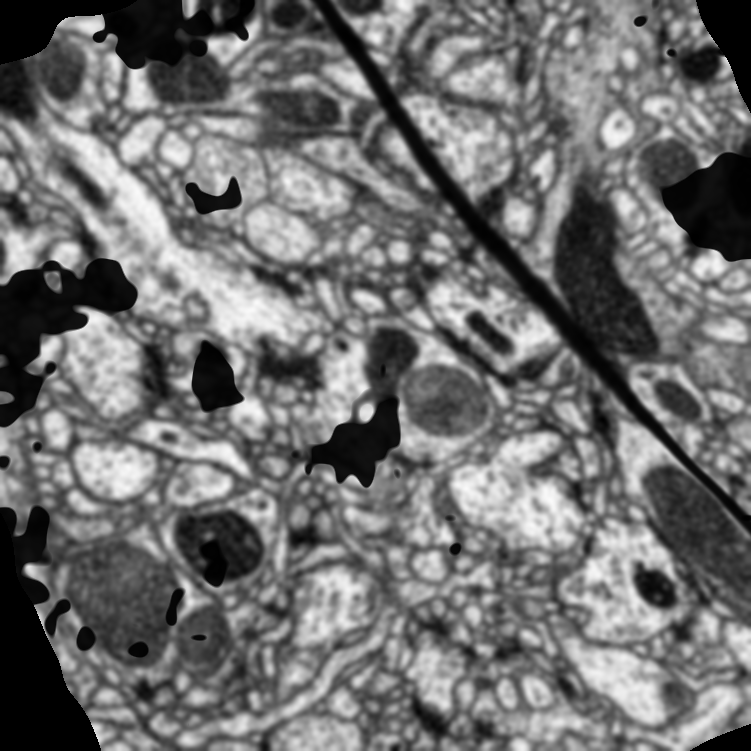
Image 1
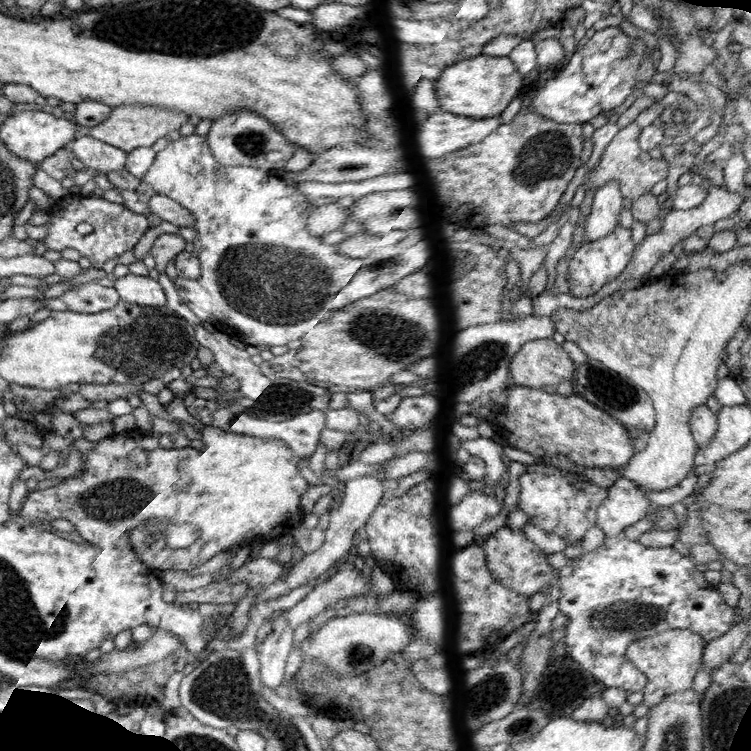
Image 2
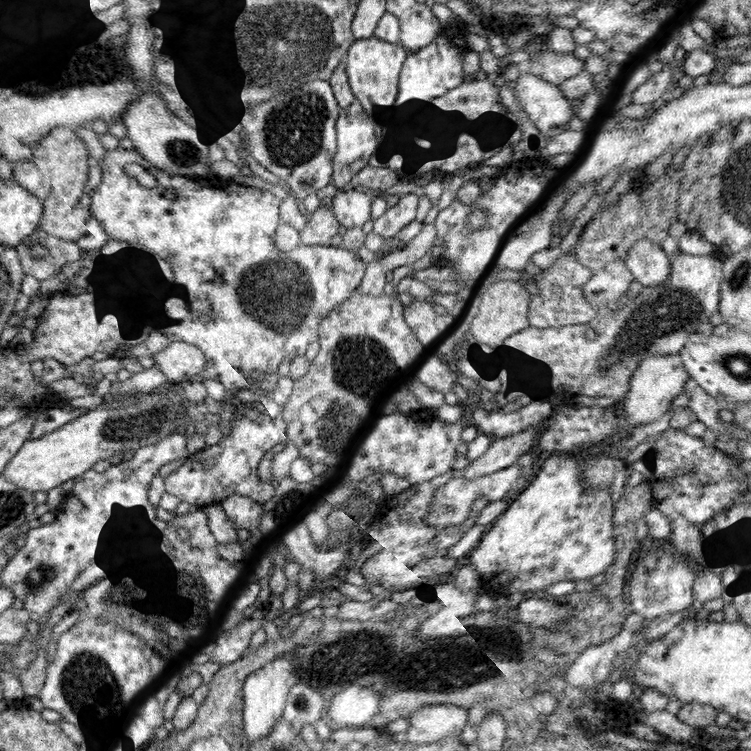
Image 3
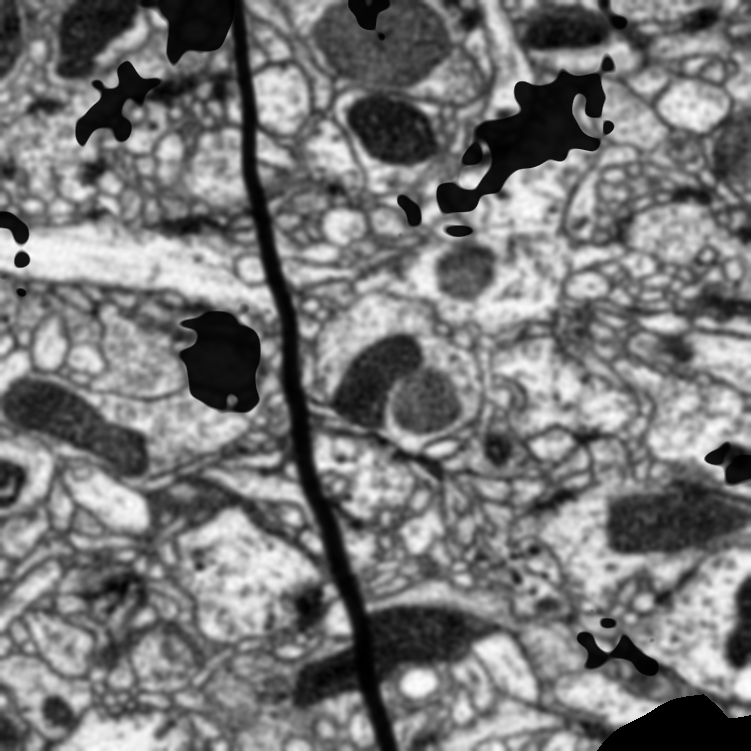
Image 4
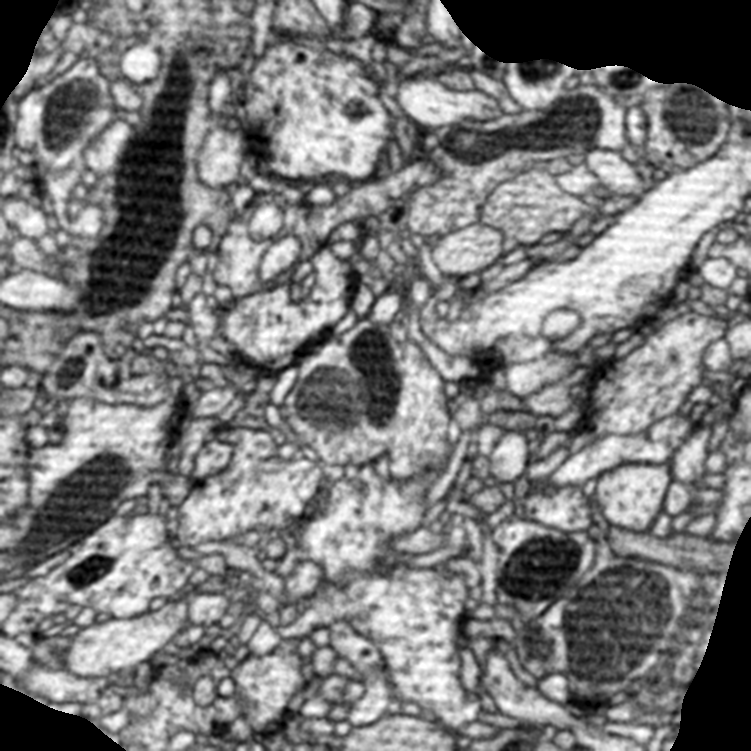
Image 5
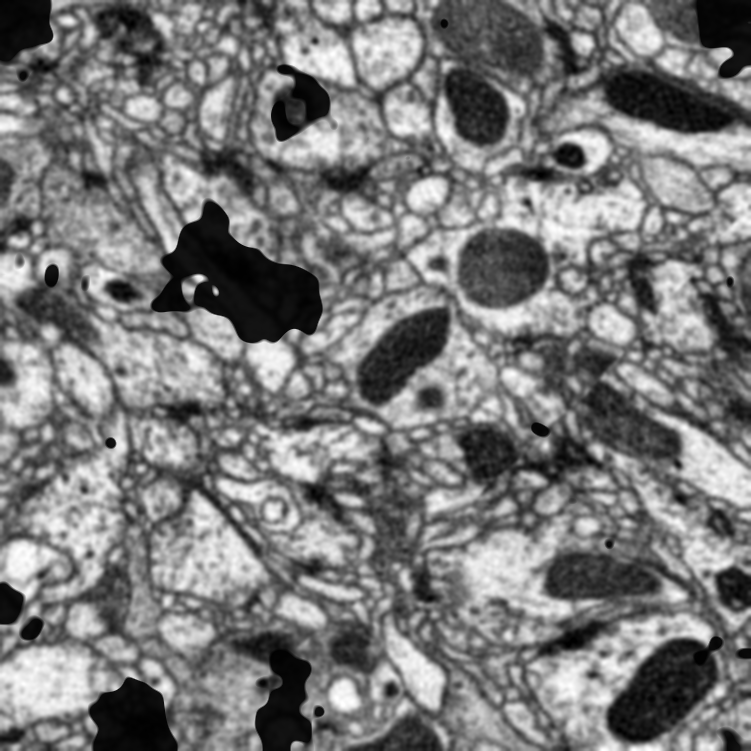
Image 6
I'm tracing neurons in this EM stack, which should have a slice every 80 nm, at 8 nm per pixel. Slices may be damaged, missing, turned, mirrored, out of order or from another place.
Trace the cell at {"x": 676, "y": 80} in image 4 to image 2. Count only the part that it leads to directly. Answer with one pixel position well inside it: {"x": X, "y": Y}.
{"x": 32, "y": 136}

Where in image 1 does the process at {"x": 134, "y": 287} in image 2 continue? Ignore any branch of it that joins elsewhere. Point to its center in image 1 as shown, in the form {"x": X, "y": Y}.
{"x": 431, "y": 564}

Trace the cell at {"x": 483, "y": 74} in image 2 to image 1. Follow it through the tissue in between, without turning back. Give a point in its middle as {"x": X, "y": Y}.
{"x": 117, "y": 471}

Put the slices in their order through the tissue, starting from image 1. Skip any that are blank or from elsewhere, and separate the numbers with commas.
1, 5, 4, 3, 6, 2

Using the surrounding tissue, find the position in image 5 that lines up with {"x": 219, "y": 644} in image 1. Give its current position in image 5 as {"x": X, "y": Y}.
{"x": 519, "y": 656}

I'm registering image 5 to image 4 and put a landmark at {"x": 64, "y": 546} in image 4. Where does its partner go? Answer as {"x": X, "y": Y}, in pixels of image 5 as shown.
{"x": 453, "y": 49}

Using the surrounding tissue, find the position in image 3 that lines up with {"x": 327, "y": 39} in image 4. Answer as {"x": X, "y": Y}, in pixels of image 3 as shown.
{"x": 324, "y": 32}

